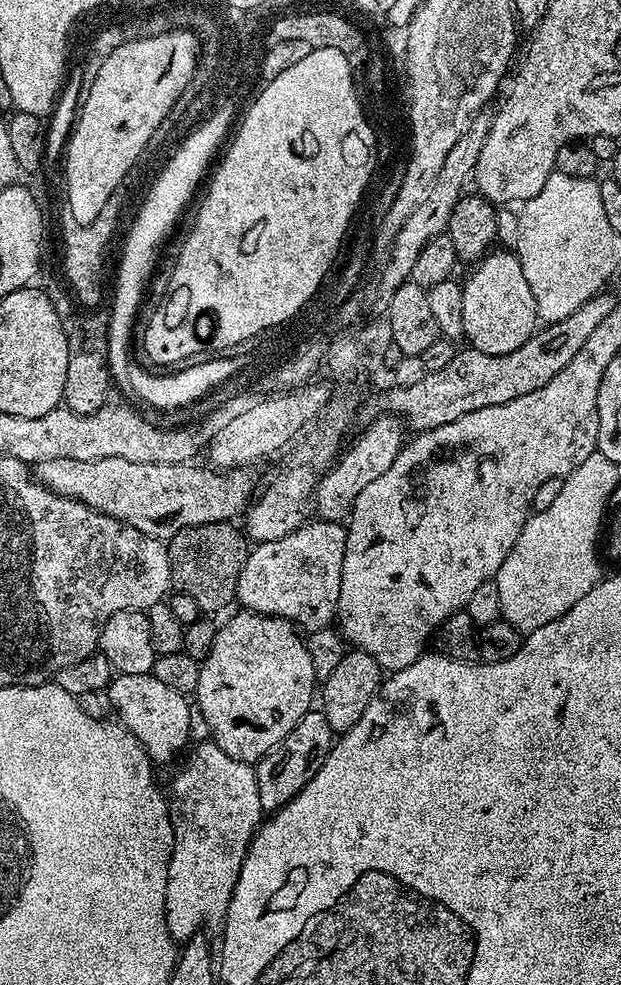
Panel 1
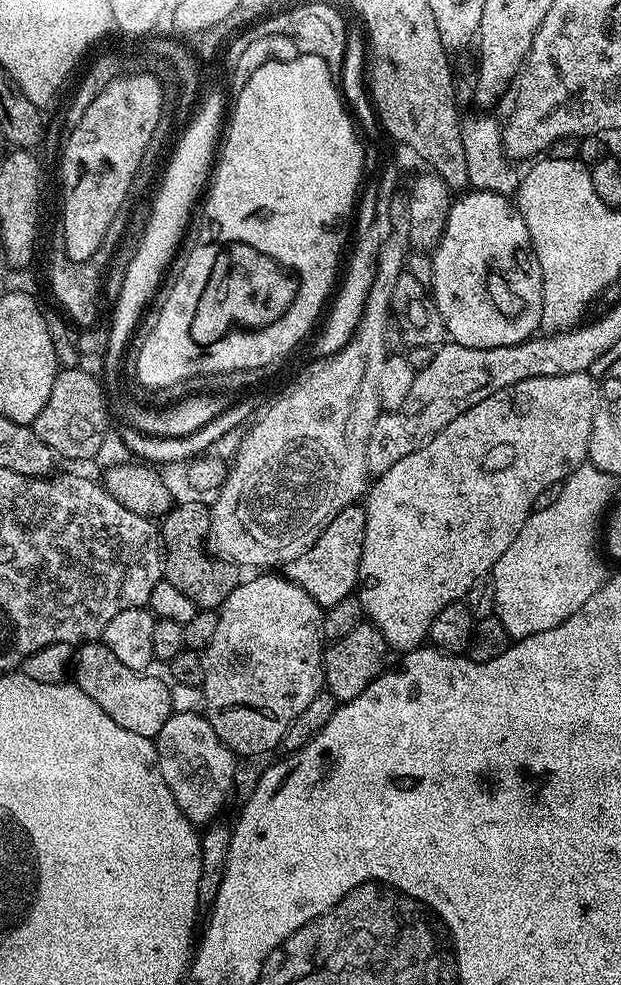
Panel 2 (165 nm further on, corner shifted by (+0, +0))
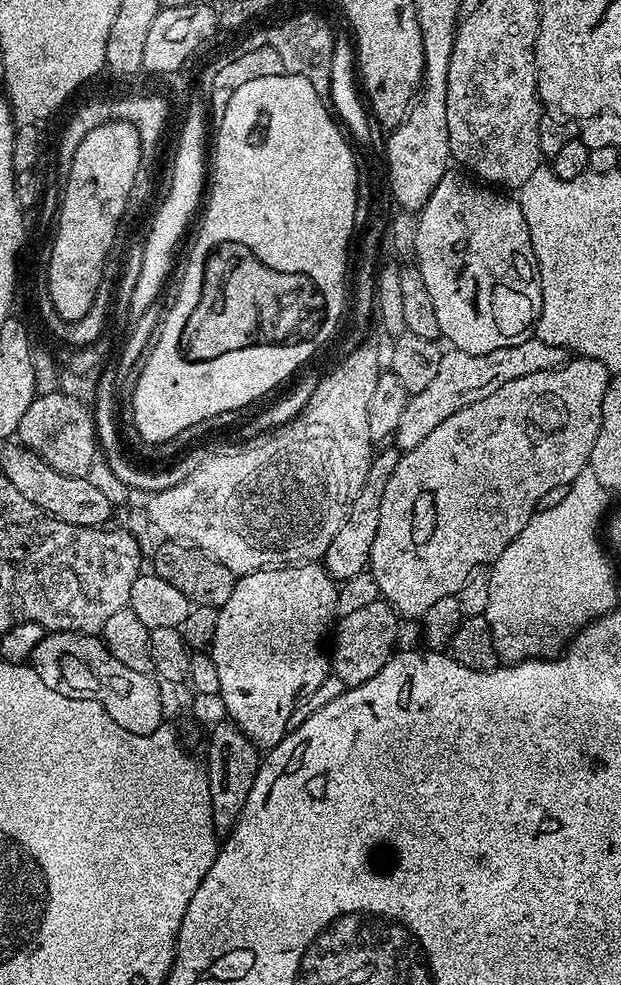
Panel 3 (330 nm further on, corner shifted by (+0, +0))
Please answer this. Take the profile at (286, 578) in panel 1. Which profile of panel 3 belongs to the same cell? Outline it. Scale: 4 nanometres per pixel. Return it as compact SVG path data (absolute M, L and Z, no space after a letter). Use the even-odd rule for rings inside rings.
M389 446L375 453L372 465L366 474L366 482L362 482L362 490L351 506L348 517L338 526L338 534L334 534L334 542L322 557L324 568L339 582L346 578L354 578L354 574L362 574L369 567L370 550L374 546L374 534L378 534L378 510L382 506L382 490L386 490L386 482L390 474L394 474L394 466L398 466L401 453Z

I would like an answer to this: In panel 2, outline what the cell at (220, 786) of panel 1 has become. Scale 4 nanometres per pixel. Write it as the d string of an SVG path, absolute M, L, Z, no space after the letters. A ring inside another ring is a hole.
M173 711L166 726L158 730L154 743L160 773L166 786L170 786L170 794L174 794L174 802L178 802L189 822L207 826L219 817L216 815L227 806L232 796L238 757L225 746L222 738L218 738L218 734L214 734L214 726L210 726L208 717L196 712Z

